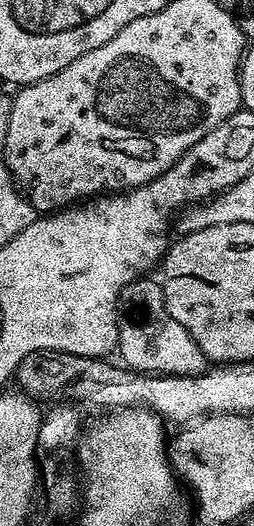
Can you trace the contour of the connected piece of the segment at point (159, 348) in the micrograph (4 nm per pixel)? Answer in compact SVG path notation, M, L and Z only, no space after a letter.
M141 278L124 287L124 296L140 304L140 308L123 309L120 320L120 347L118 356L134 372L154 376L197 377L209 367L210 362L198 350L198 342L190 338L186 326L174 322L164 305L164 286L159 279Z

